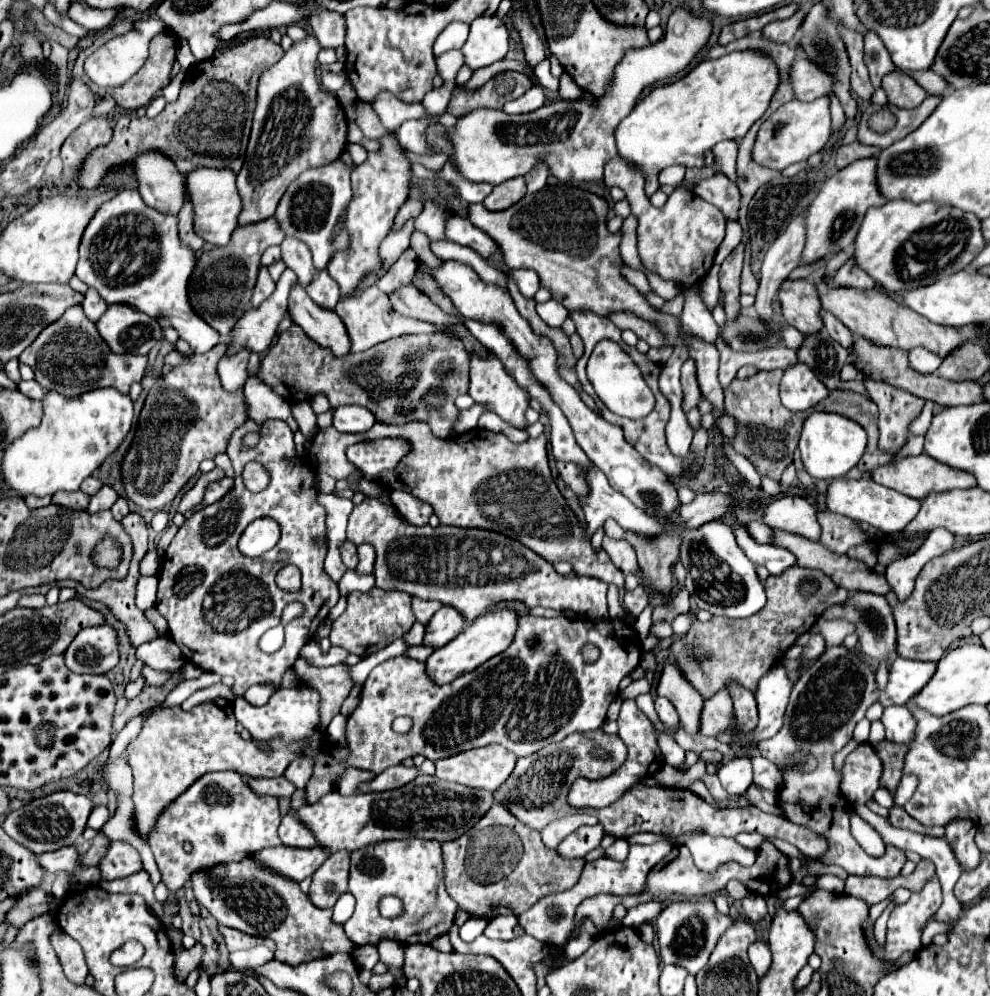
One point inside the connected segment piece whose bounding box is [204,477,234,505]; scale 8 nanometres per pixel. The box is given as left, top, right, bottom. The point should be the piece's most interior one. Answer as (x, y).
(217, 490)

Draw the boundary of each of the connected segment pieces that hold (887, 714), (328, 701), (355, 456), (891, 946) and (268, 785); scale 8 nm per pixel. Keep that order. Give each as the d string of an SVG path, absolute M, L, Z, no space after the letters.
M894 705L886 707L882 715L882 723L886 727L886 739L894 743L902 743L910 747L912 735L916 735L916 719L906 707Z
M304 659L294 663L300 679L320 691L320 719L322 727L328 727L332 717L340 711L344 699L352 689L352 679L348 673L348 665L334 665L334 667L310 667Z
M376 439L348 447L348 459L356 463L366 479L376 481L382 471L394 469L396 463L410 451L410 443L404 439Z
M938 877L924 885L924 891L914 893L910 901L892 909L886 933L884 961L898 961L902 953L916 953L922 947L922 929L942 905L942 889Z
M276 777L276 779L246 779L248 787L256 795L272 795L272 797L290 797L294 793L294 785L286 777Z

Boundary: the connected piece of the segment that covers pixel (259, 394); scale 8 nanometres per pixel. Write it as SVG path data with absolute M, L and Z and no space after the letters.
M250 377L244 385L244 401L248 403L248 419L262 423L266 419L278 417L284 419L292 431L298 431L298 423L292 417L290 403L282 397L278 397L268 385L258 381L256 377Z

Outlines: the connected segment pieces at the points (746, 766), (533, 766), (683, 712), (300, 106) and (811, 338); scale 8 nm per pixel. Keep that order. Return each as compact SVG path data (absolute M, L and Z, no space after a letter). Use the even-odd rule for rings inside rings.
M738 757L730 763L724 763L718 771L722 787L730 795L742 795L752 785L752 763L748 757Z
M588 731L588 733L572 733L560 743L552 743L530 757L520 757L512 775L502 783L494 793L494 803L506 807L516 819L524 825L540 831L544 829L554 817L578 813L578 809L568 805L568 791L578 777L584 779L604 779L612 775L612 771L620 769L626 759L626 745L618 735L608 735L604 731ZM582 745L582 747L578 747ZM594 745L602 745L612 751L612 761L598 761L590 755Z
M672 663L664 665L660 679L658 679L656 695L672 701L672 705L676 707L680 721L688 733L698 733L702 695L688 683L688 679L684 679L680 667L676 667Z
M310 35L284 53L284 57L260 75L258 105L244 167L238 173L242 211L238 225L252 225L274 215L288 183L302 171L336 161L346 145L348 121L334 93L326 93L316 77L318 41Z
M826 331L804 337L802 347L798 349L798 361L808 365L828 389L856 391L856 393L868 397L868 391L862 381L858 381L858 379L842 381L840 379L840 369L848 363L848 357L850 357L848 349L844 349L840 343L832 341Z

